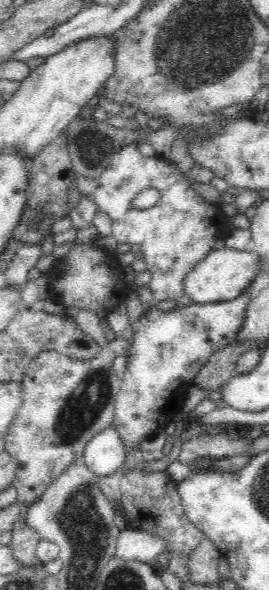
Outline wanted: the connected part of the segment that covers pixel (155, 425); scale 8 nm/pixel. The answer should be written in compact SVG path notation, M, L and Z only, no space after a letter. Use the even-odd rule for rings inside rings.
M252 285L246 288L241 296L227 302L192 303L187 307L174 308L171 311L159 311L159 313L158 311L151 311L140 318L138 327L131 338L131 347L127 353L126 372L121 379L121 393L119 393L115 405L112 421L126 450L133 449L143 439L162 432L173 421L175 415L182 411L183 400L189 389L194 386L194 377L197 372L216 351L231 343L233 337L240 331L251 301L251 287Z

